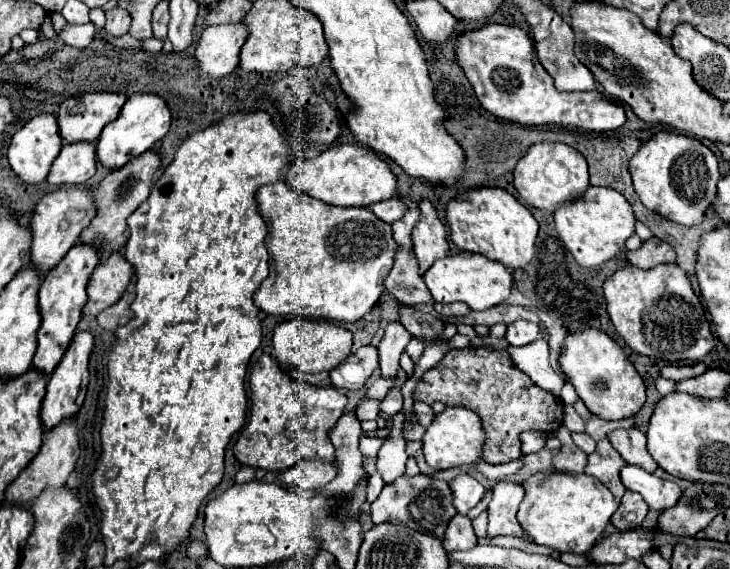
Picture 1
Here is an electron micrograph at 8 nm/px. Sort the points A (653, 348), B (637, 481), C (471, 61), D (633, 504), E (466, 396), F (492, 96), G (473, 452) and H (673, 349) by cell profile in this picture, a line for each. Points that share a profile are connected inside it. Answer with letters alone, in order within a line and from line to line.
A H
B
C F
D
E
G

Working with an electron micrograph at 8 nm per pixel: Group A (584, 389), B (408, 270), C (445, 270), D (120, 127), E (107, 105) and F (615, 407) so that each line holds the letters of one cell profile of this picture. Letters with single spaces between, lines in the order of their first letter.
A F
B
C
D
E

